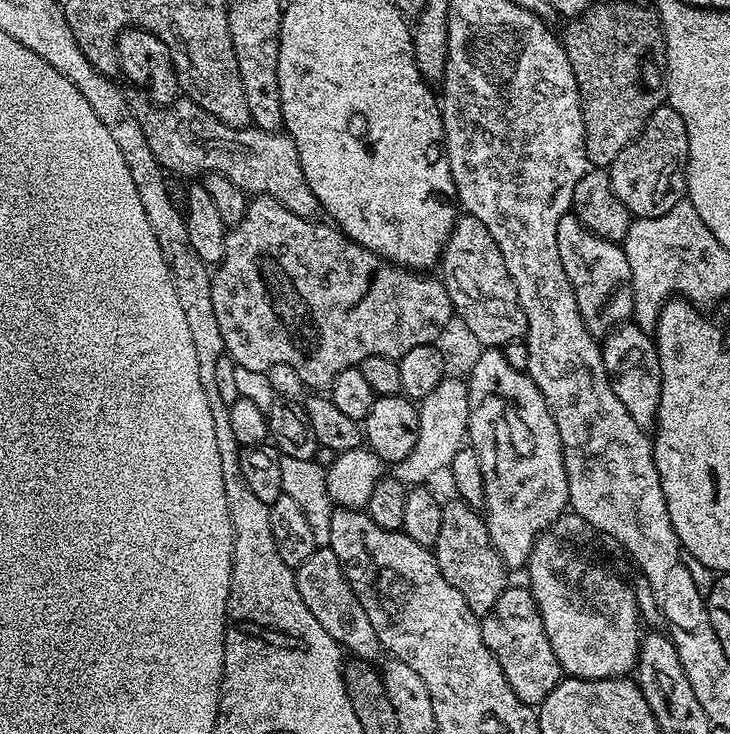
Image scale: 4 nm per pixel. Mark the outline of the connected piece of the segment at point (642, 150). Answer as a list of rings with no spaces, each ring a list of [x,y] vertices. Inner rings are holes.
[[[666,102],[661,104],[650,118],[646,118],[642,134],[614,158],[607,174],[614,194],[618,194],[618,202],[626,206],[632,217],[658,218],[666,214],[666,210],[674,210],[688,191],[688,139],[682,114]]]

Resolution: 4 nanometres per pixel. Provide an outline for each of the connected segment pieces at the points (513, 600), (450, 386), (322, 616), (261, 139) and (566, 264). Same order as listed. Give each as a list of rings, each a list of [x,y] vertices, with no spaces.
[[[505,588],[492,609],[483,613],[480,629],[486,646],[494,658],[498,658],[498,666],[502,666],[502,674],[506,674],[506,682],[510,682],[510,690],[514,690],[522,702],[538,706],[547,698],[550,690],[560,684],[562,669],[554,654],[554,646],[550,646],[550,638],[546,638],[544,623],[531,588]]]
[[[452,374],[445,375],[444,379],[419,401],[418,411],[418,442],[406,458],[395,464],[395,479],[404,486],[420,486],[431,478],[435,472],[442,473],[449,467],[451,460],[465,443],[468,434],[468,386],[463,379],[460,380]]]
[[[327,546],[317,547],[316,552],[310,554],[310,558],[306,558],[306,562],[302,562],[300,568],[295,569],[295,573],[298,594],[302,594],[302,602],[306,602],[306,607],[310,610],[310,614],[314,614],[314,618],[318,618],[318,622],[322,625],[322,630],[326,630],[326,634],[330,634],[330,638],[334,638],[341,649],[348,651],[349,648],[352,651],[349,653],[361,660],[375,661],[376,652],[378,653],[380,648],[376,631],[374,626],[370,626],[370,618],[366,614],[366,610],[358,602],[350,582],[344,576],[344,568],[338,562],[334,550]]]
[[[135,86],[125,87],[124,97],[130,110],[134,110],[134,118],[138,118],[138,126],[142,126],[142,134],[146,134],[146,142],[150,142],[150,150],[154,150],[154,158],[169,173],[189,178],[217,172],[230,178],[244,193],[274,198],[299,216],[312,218],[321,211],[287,132],[267,132],[255,126],[231,128],[192,100],[177,98],[173,104],[155,104]]]
[[[569,214],[558,222],[558,258],[562,258],[562,270],[570,278],[578,310],[594,337],[603,337],[632,316],[631,299],[612,300],[612,295],[629,283],[630,266],[619,243],[595,236],[577,216]]]

